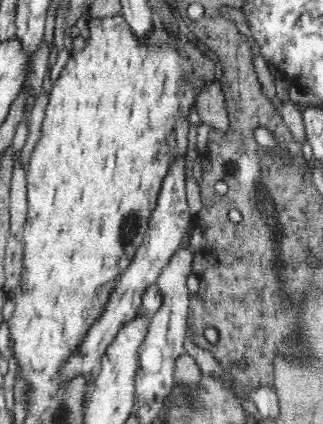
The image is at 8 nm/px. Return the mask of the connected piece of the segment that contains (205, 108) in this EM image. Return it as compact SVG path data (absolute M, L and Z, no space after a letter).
M217 79L210 85L204 85L197 94L195 109L209 128L220 132L220 136L226 136L230 130L230 120L225 107L225 96L220 88Z

